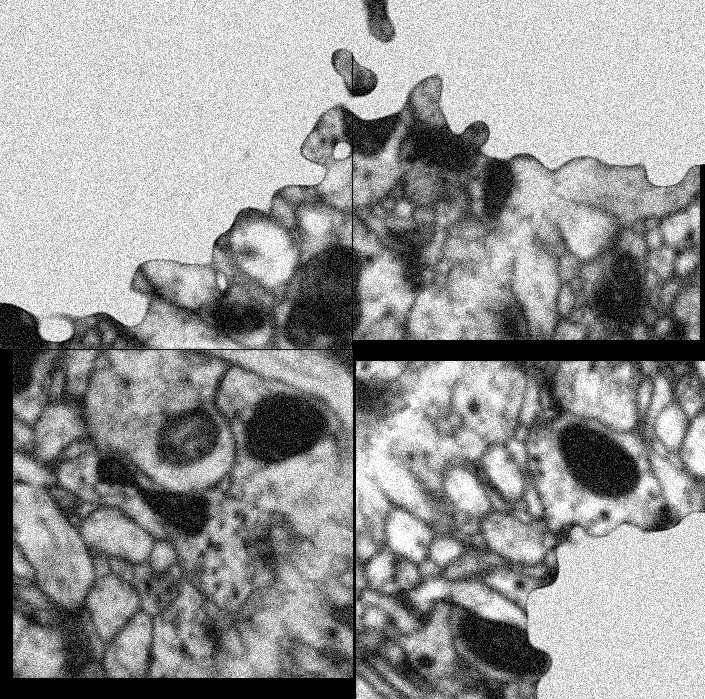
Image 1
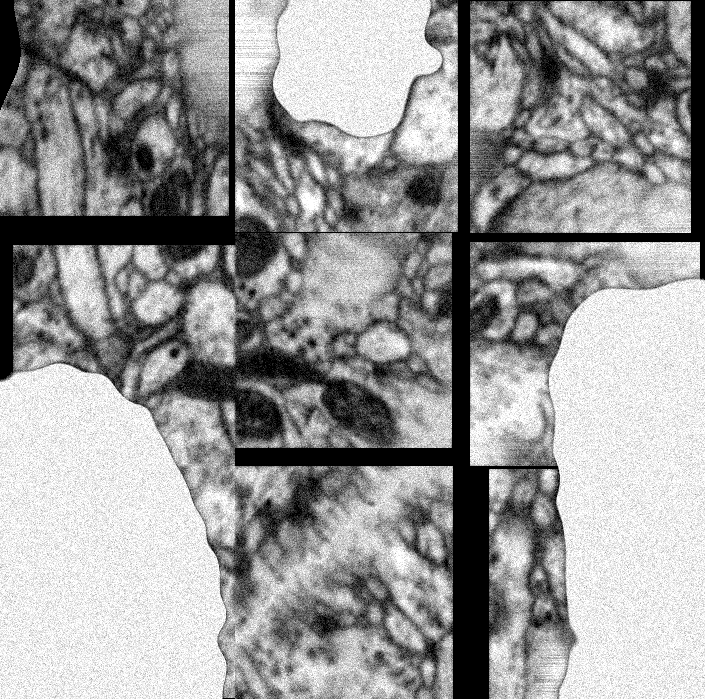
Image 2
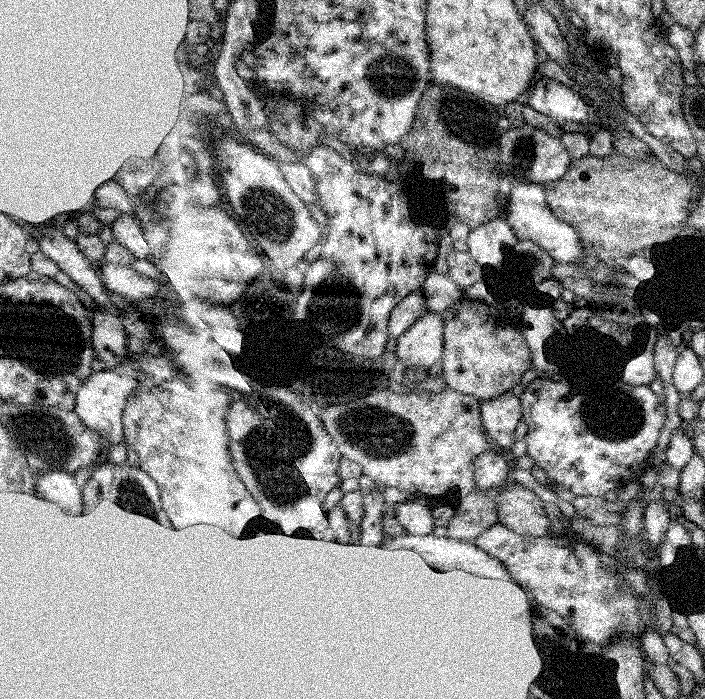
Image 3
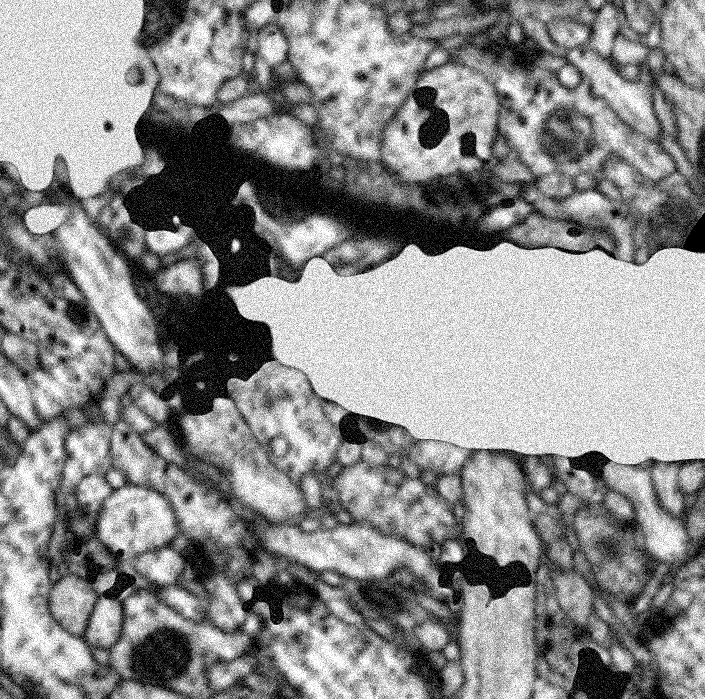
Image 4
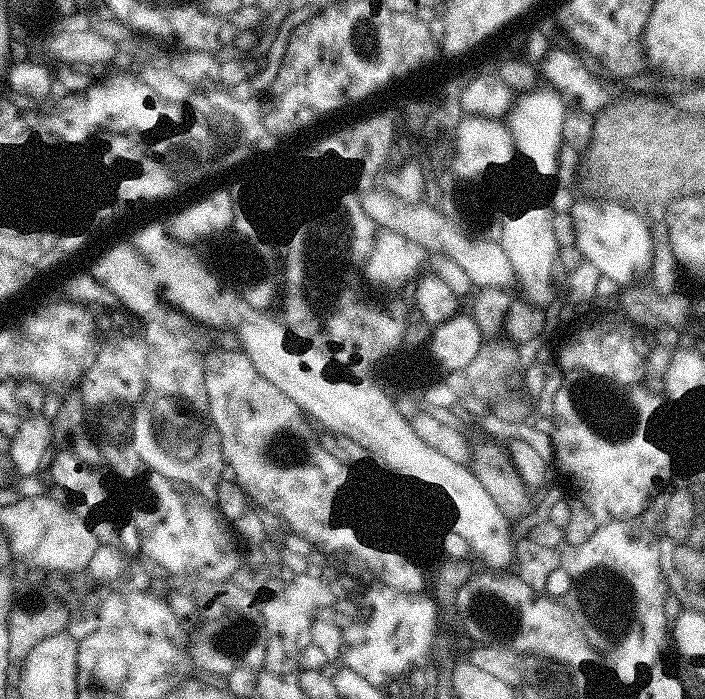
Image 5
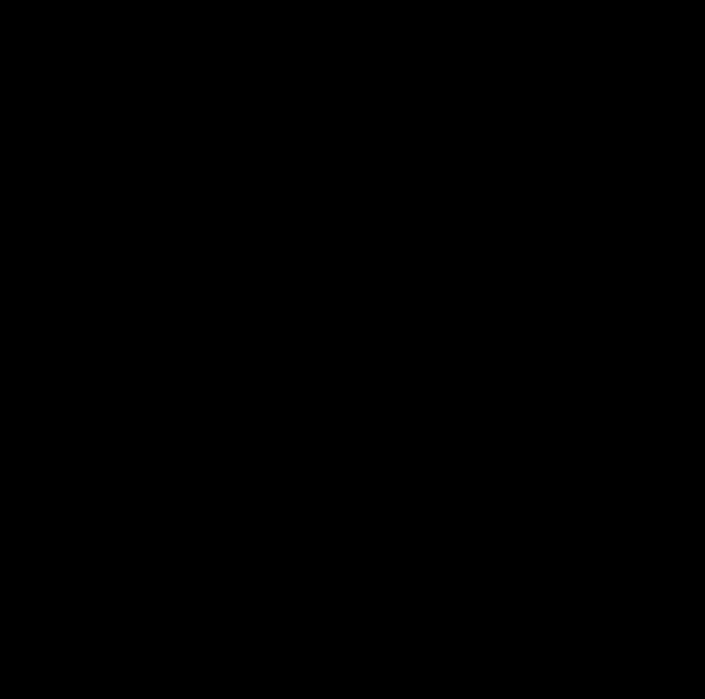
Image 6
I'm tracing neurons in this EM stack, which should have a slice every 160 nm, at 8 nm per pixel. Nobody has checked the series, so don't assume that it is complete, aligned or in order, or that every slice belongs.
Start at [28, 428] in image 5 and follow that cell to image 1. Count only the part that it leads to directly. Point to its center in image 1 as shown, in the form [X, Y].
[64, 423]

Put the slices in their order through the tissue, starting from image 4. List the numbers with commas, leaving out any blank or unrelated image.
4, 2, 3, 1, 5

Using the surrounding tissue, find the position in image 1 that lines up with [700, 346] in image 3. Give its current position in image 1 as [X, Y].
[687, 388]

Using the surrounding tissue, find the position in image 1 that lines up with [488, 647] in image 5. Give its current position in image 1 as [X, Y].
[521, 677]

